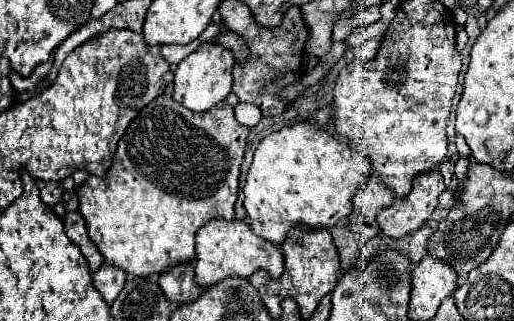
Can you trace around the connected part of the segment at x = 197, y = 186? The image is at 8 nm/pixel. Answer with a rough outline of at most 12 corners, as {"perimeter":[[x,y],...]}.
{"perimeter":[[156,97],[104,177],[88,235],[134,277],[194,261],[234,217],[250,127]]}

